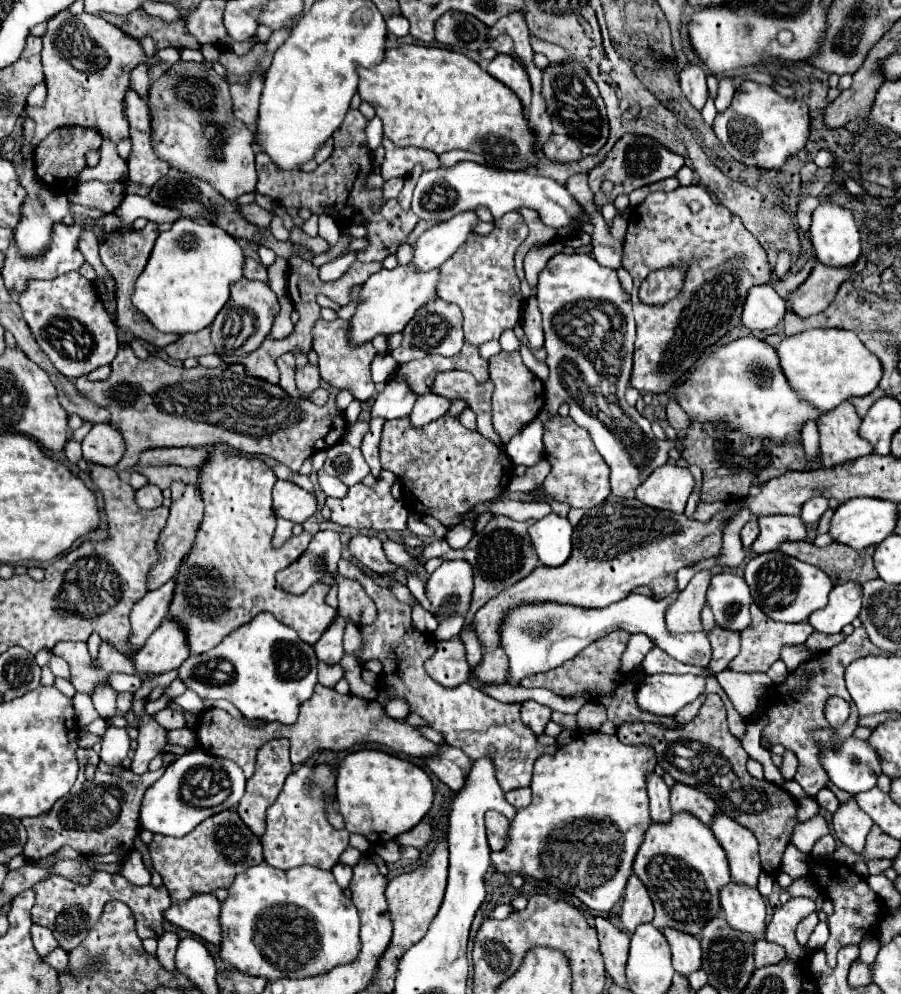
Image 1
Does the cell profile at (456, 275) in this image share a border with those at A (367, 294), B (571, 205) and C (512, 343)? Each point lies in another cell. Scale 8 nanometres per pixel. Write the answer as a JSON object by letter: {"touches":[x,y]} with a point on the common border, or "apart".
{"A":{"touches":[437,282]},"B":{"touches":[505,214]},"C":{"touches":[503,332]}}

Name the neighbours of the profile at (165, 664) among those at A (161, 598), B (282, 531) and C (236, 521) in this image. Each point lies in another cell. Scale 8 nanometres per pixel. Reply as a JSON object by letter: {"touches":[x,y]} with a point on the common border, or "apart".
{"A":{"touches":[151,632]},"B":"apart","C":{"touches":[185,631]}}

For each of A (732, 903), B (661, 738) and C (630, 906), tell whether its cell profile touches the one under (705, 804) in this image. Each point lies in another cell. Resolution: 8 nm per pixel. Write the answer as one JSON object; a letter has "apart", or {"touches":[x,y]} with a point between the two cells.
{"A":"apart","B":{"touches":[700,791]},"C":"apart"}

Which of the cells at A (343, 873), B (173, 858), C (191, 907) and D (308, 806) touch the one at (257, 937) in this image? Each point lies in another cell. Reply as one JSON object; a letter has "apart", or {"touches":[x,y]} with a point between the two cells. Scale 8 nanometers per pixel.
{"A":{"touches":[336,881]},"B":{"touches":[243,872]},"C":{"touches":[220,925]},"D":{"touches":[295,866]}}

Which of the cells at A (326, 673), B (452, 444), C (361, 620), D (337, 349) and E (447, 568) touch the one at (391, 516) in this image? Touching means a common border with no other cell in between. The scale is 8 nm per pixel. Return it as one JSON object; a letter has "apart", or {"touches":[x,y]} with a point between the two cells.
{"A":"apart","B":{"touches":[391,471]},"C":"apart","D":"apart","E":"apart"}

